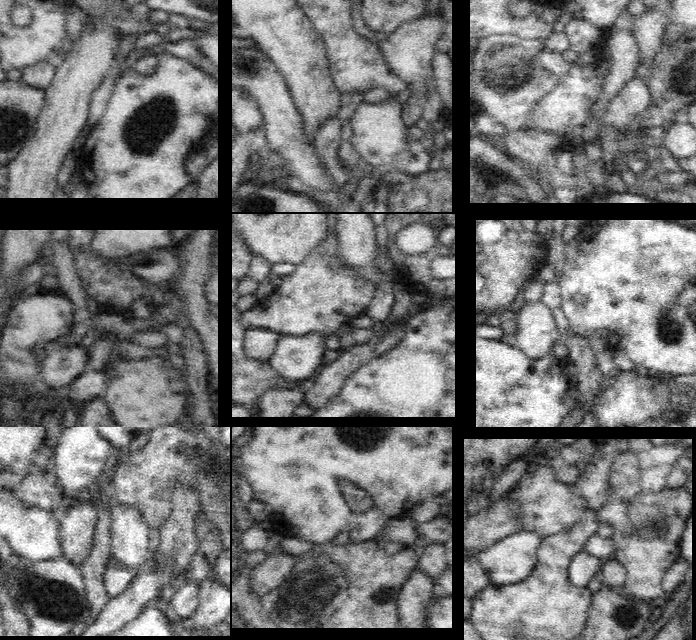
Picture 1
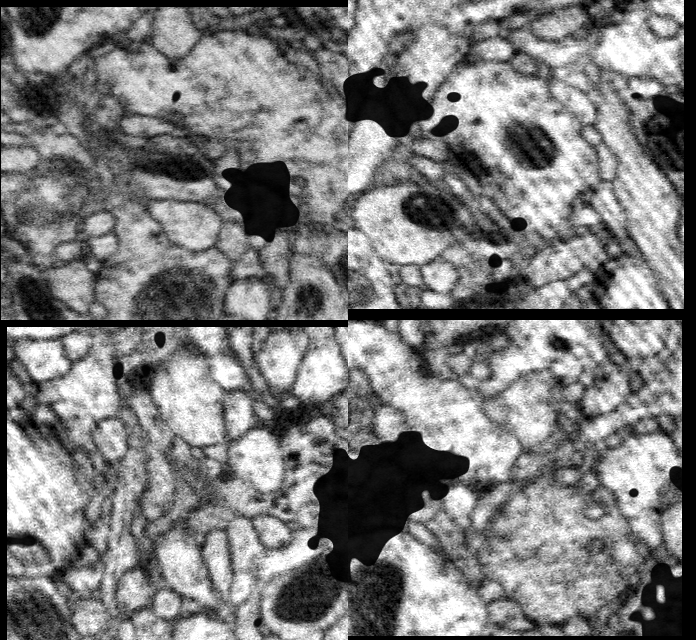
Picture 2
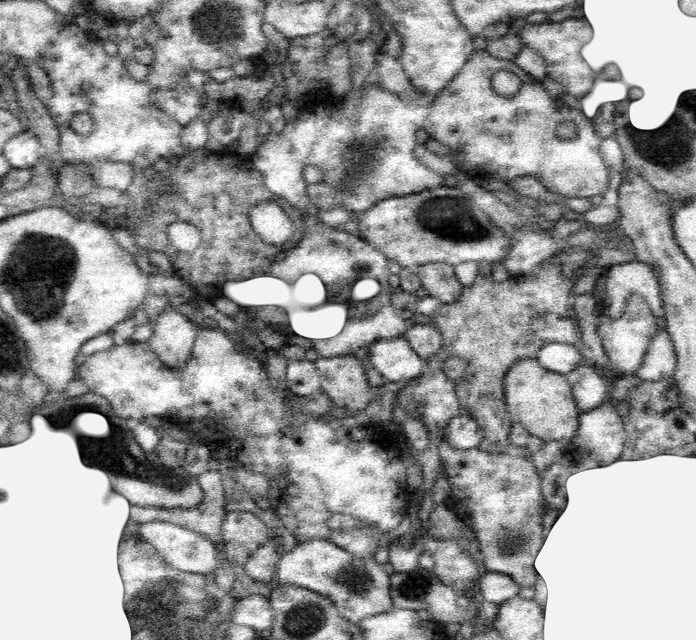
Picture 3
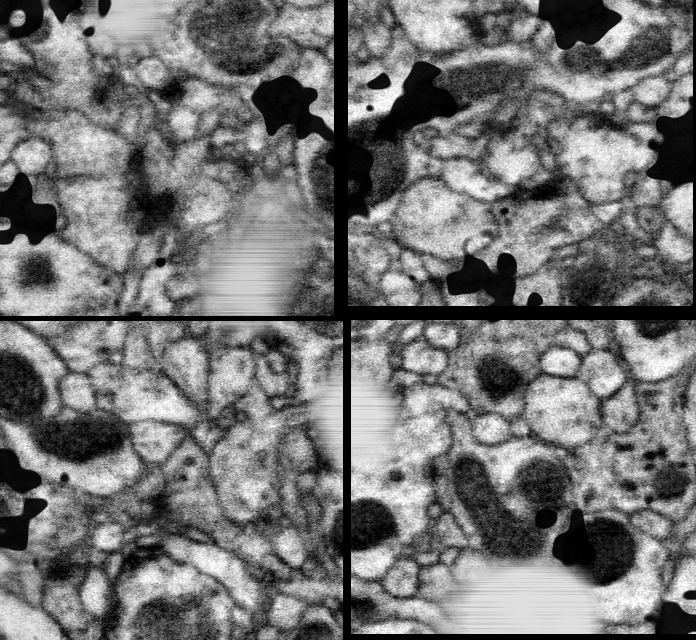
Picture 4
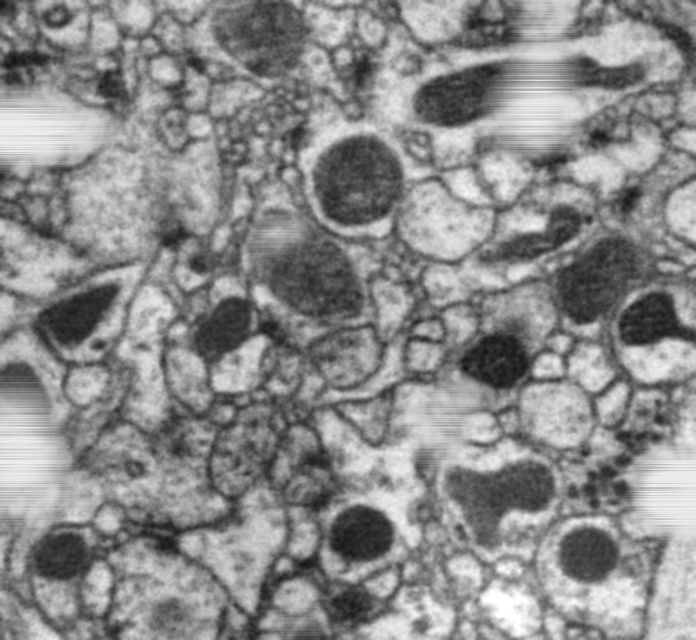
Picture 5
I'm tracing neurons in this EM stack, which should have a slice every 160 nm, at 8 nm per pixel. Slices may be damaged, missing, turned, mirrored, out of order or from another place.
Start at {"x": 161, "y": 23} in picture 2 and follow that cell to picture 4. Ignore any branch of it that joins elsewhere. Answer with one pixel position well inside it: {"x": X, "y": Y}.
{"x": 186, "y": 362}

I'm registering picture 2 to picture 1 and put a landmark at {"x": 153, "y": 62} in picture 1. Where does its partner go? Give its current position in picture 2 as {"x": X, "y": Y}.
{"x": 513, "y": 69}

